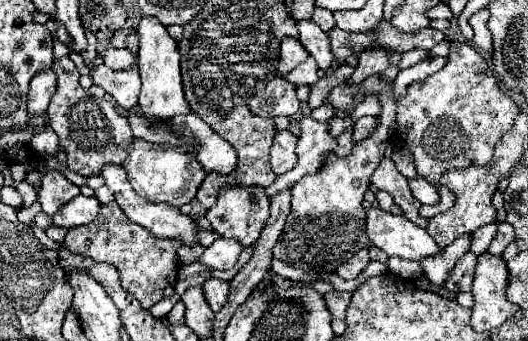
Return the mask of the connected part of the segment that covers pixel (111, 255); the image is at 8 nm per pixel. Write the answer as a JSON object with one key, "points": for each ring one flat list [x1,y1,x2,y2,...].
{"points":[[116,201,102,205,98,217,90,225,68,229,64,239,64,247,72,253,114,265,120,273,122,289,134,295,144,309,150,309,154,303,158,303,162,299,162,291,178,281,176,251,180,249,180,245,182,243,178,243,176,239,154,237,148,229,142,229,142,225,132,223,116,205]]}

